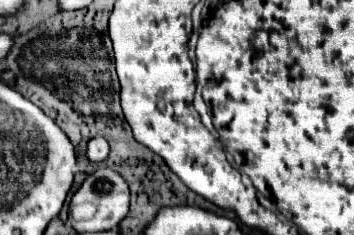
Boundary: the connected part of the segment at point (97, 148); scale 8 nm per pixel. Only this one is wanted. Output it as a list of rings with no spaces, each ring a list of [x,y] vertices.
[[[101,136],[93,138],[93,140],[87,144],[87,158],[89,158],[91,162],[103,162],[103,160],[107,160],[107,156],[109,156],[109,144],[107,144],[107,140],[103,140]]]

